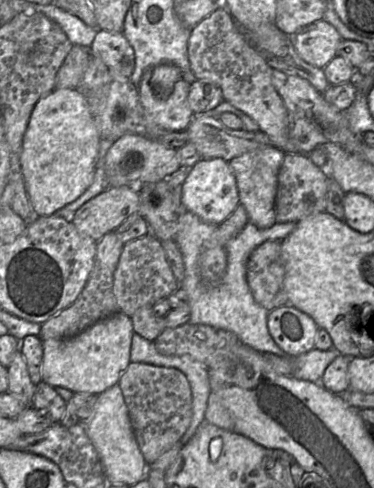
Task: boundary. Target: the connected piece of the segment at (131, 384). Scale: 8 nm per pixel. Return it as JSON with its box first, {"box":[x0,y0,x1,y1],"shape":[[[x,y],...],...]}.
{"box":[117,363,192,464],"shape":[[[130,363],[117,383],[122,391],[139,449],[148,464],[171,449],[187,431],[192,418],[192,391],[186,376],[176,368]]]}

